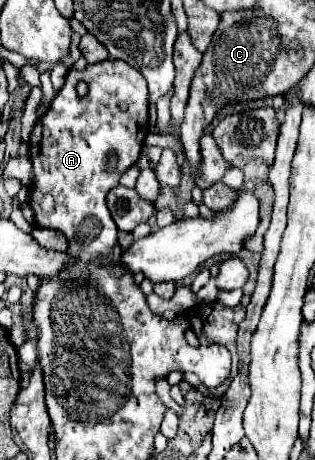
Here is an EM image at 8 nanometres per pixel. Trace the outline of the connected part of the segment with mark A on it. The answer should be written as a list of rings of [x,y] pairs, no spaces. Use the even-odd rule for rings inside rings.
[[[106,59],[102,63],[88,65],[84,71],[70,69],[66,75],[64,87],[56,93],[56,97],[50,103],[50,109],[44,117],[40,117],[30,133],[30,161],[32,161],[32,183],[30,183],[30,207],[36,217],[36,227],[62,231],[70,243],[68,251],[78,261],[88,261],[88,257],[96,257],[98,253],[104,253],[106,257],[116,257],[120,253],[118,245],[118,227],[110,217],[110,211],[106,207],[106,195],[110,189],[120,185],[120,177],[138,161],[144,145],[144,137],[148,133],[148,89],[144,75],[132,65],[126,65],[124,61]],[[86,81],[90,91],[86,97],[76,95],[76,83]],[[110,151],[116,151],[120,161],[114,173],[106,173],[106,157]],[[44,193],[54,195],[56,199],[56,211],[50,217],[42,217],[38,203]]]

